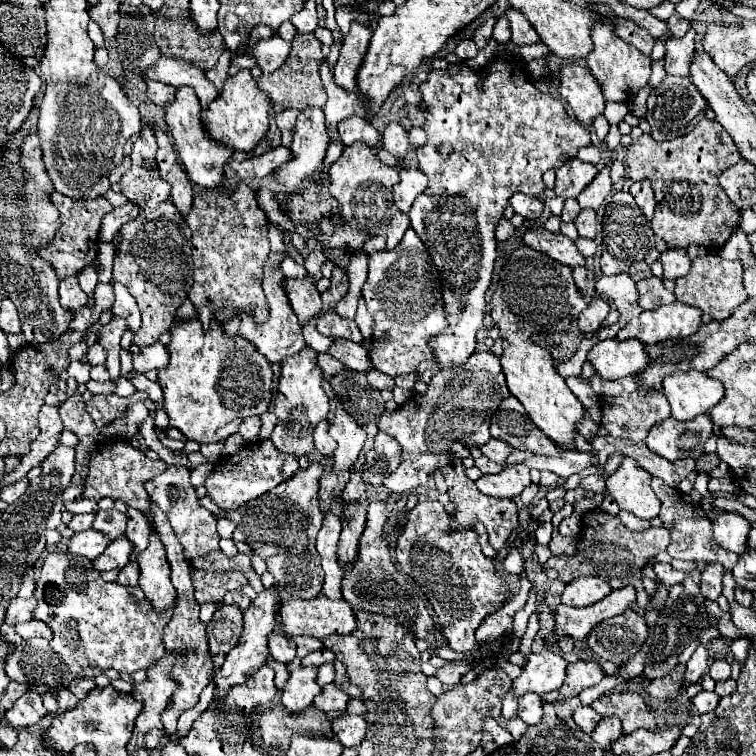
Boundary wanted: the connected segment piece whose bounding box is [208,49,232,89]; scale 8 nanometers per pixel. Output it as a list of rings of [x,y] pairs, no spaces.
[[[224,51],[218,59],[218,63],[208,71],[210,81],[214,81],[214,85],[218,85],[218,89],[222,89],[224,81],[228,79],[228,67],[230,67],[230,59],[232,59],[232,51]]]

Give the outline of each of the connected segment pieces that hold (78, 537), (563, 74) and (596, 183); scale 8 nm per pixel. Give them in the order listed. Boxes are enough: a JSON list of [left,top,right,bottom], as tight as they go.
[[70,529,110,559],[558,63,604,127],[578,167,612,211]]

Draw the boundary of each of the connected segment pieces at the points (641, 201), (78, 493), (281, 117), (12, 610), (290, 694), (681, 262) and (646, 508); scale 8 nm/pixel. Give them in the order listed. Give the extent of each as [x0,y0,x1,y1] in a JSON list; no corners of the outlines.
[[634,181,656,221],[60,483,83,502],[276,109,298,147],[6,597,38,625],[282,667,320,711],[660,249,690,279],[606,457,660,519]]

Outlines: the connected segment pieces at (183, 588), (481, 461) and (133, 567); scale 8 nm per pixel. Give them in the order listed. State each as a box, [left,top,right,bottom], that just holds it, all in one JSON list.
[[150,505,214,735],[476,457,504,475],[118,561,140,585]]

